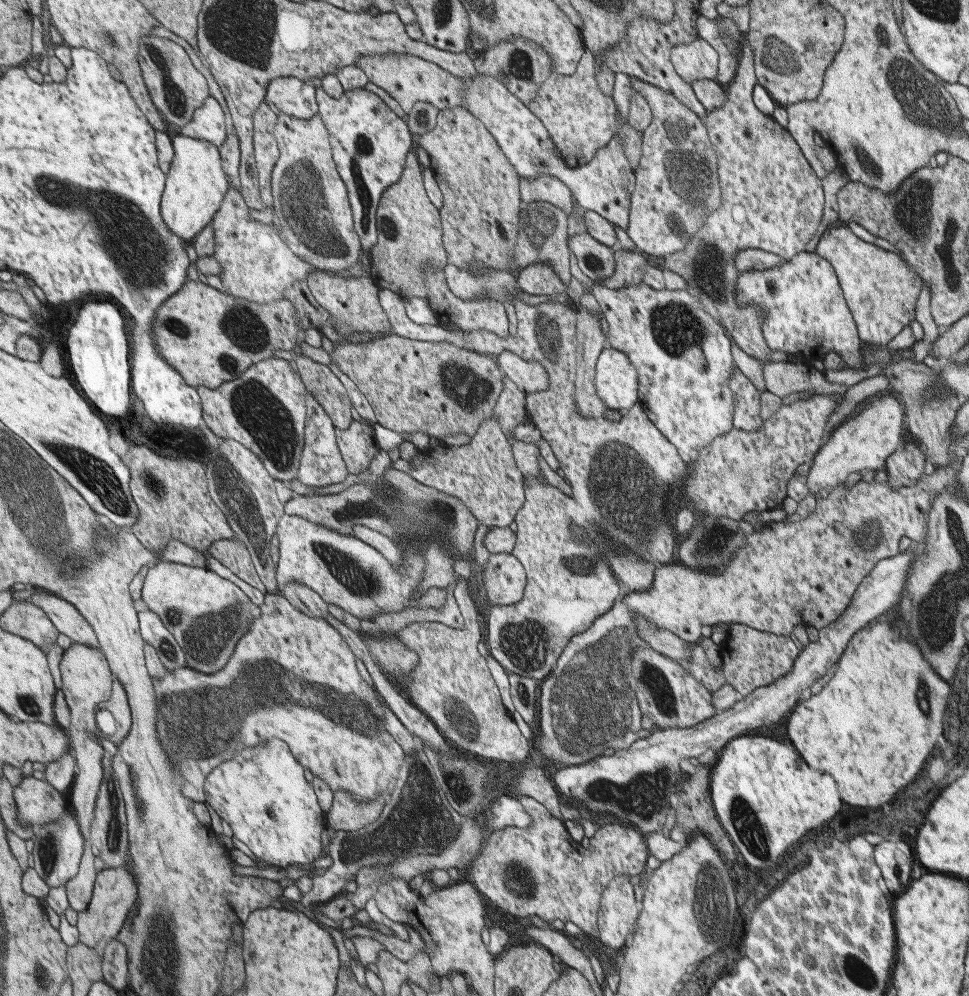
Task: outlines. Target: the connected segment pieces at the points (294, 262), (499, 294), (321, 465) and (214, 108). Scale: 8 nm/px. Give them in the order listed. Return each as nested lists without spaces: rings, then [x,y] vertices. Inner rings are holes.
[[[233,187],[225,198],[224,205],[212,221],[216,238],[216,260],[223,267],[220,279],[227,286],[227,292],[244,300],[259,304],[286,300],[285,293],[297,282],[306,281],[317,268],[303,260],[280,235],[279,227],[273,228],[251,216],[243,194]]]
[[[450,264],[449,268],[446,268],[444,272],[446,273],[446,277],[448,278],[448,284],[451,286],[451,290],[457,295],[460,295],[463,300],[473,300],[474,298],[492,298],[493,300],[505,302],[505,300],[509,300],[509,298],[513,296],[512,302],[518,311],[517,319],[519,322],[519,324],[517,325],[516,335],[511,335],[507,338],[503,338],[502,336],[499,336],[494,332],[489,332],[488,330],[451,331],[442,328],[441,324],[437,326],[433,326],[432,324],[417,324],[416,322],[413,322],[413,320],[411,320],[411,317],[406,311],[406,298],[401,297],[401,294],[395,294],[395,292],[391,292],[391,290],[381,289],[381,306],[383,306],[385,312],[389,315],[392,327],[394,328],[393,334],[422,341],[452,342],[458,347],[466,348],[481,353],[482,355],[500,355],[506,350],[510,350],[515,354],[521,355],[525,360],[532,360],[533,362],[538,362],[548,374],[548,387],[545,390],[539,392],[529,393],[528,397],[526,398],[528,416],[531,418],[537,430],[539,430],[541,438],[545,439],[549,443],[549,446],[552,448],[552,452],[554,453],[554,457],[557,459],[558,466],[564,472],[564,478],[569,480],[569,484],[572,487],[572,495],[565,496],[564,492],[557,490],[557,488],[550,487],[548,484],[544,483],[544,480],[539,480],[533,475],[524,476],[523,488],[525,488],[525,502],[523,502],[523,506],[519,508],[519,512],[517,512],[517,516],[515,516],[515,524],[517,524],[517,530],[515,532],[515,534],[517,534],[517,544],[515,544],[515,550],[510,553],[513,554],[513,556],[515,556],[515,558],[517,558],[519,562],[522,562],[524,564],[524,567],[526,568],[528,574],[528,583],[526,586],[526,591],[524,597],[519,602],[510,605],[490,606],[489,611],[486,612],[485,618],[487,621],[487,639],[489,639],[490,654],[505,669],[505,671],[507,673],[515,673],[535,680],[543,680],[545,679],[545,676],[549,676],[549,673],[553,670],[553,667],[556,667],[556,661],[559,659],[557,658],[557,656],[561,654],[561,650],[563,650],[563,646],[567,644],[567,640],[569,640],[571,636],[575,636],[575,634],[579,634],[579,632],[583,632],[583,630],[589,629],[589,626],[591,626],[592,622],[600,618],[602,615],[605,615],[605,612],[607,612],[612,607],[612,604],[618,601],[618,597],[622,595],[623,586],[621,582],[616,579],[612,572],[610,562],[608,561],[606,552],[602,547],[602,540],[600,539],[598,528],[601,529],[601,533],[603,533],[604,531],[604,534],[606,534],[606,538],[611,537],[612,544],[615,544],[616,548],[626,548],[626,550],[628,550],[629,552],[635,552],[638,556],[643,557],[645,561],[658,563],[660,565],[667,565],[673,564],[673,560],[679,560],[679,558],[677,558],[677,548],[679,548],[681,540],[679,540],[679,536],[677,536],[677,528],[673,528],[673,512],[669,512],[669,500],[674,500],[674,489],[681,488],[682,479],[686,476],[686,472],[689,472],[689,463],[686,463],[684,460],[681,460],[680,453],[677,452],[675,446],[673,446],[673,444],[671,444],[660,433],[660,429],[658,429],[655,425],[652,424],[651,421],[647,419],[647,416],[645,416],[644,414],[644,409],[641,408],[639,402],[635,403],[631,408],[625,410],[626,414],[623,414],[619,422],[609,422],[609,420],[606,420],[603,417],[592,418],[581,416],[580,412],[577,410],[573,396],[575,372],[577,365],[577,342],[574,336],[576,329],[576,312],[572,308],[572,306],[562,305],[561,303],[553,301],[536,304],[535,306],[526,303],[520,298],[520,292],[522,292],[522,289],[519,286],[519,282],[517,282],[516,272],[513,271],[507,272],[499,271],[497,270],[497,268],[485,268],[485,271],[479,271],[479,273],[475,275],[473,271],[465,271],[465,268],[457,268],[454,265]],[[572,525],[578,526],[587,534],[585,542],[579,540],[572,533]]]
[[[308,391],[306,407],[306,439],[298,480],[311,487],[331,486],[331,484],[345,482],[345,478],[349,476],[350,472],[338,443],[337,431],[333,424],[333,420],[329,418],[327,411],[323,410],[323,406],[320,405],[320,402],[310,391]]]
[[[209,97],[203,106],[195,111],[189,124],[180,128],[180,135],[197,137],[213,143],[219,148],[227,141],[227,116],[221,104]]]

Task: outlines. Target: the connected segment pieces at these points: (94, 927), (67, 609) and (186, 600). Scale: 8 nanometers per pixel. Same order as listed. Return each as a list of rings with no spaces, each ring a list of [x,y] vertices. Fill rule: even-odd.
[[[125,866],[116,868],[103,868],[98,872],[94,895],[87,911],[79,912],[76,929],[78,942],[88,944],[97,950],[97,954],[104,954],[107,945],[121,932],[129,910],[133,908],[137,899],[137,880]]]
[[[51,591],[35,593],[29,600],[42,608],[60,633],[69,637],[72,642],[88,645],[91,648],[100,648],[100,641],[93,626],[74,604],[53,595]]]
[[[161,561],[149,569],[142,598],[175,636],[188,666],[205,674],[227,666],[237,642],[249,635],[253,620],[262,611],[261,604],[253,604],[241,584],[233,584],[233,580],[226,580],[207,568],[169,561]]]

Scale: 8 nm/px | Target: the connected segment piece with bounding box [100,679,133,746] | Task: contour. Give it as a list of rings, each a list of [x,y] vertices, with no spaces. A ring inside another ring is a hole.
[[[118,679],[115,680],[111,698],[101,703],[100,709],[110,711],[117,722],[116,732],[109,739],[118,746],[130,735],[133,724],[132,708],[127,692]]]

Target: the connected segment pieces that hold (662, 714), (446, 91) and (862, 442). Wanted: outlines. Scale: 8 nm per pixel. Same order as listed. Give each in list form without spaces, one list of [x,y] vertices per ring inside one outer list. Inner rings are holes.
[[[643,646],[633,650],[629,667],[640,711],[651,720],[654,729],[689,728],[717,713],[711,706],[712,698],[709,698],[707,689],[695,677],[679,668],[673,660],[665,658],[664,654],[657,653],[651,647]]]
[[[381,54],[362,56],[357,66],[369,80],[384,89],[406,113],[411,112],[417,102],[430,102],[440,110],[464,106],[462,92],[466,87],[462,80],[442,66],[410,54]]]
[[[891,396],[869,397],[863,409],[831,432],[828,442],[816,453],[806,476],[808,492],[817,498],[826,498],[834,488],[845,482],[851,472],[882,470],[899,442],[901,412],[901,404]]]

